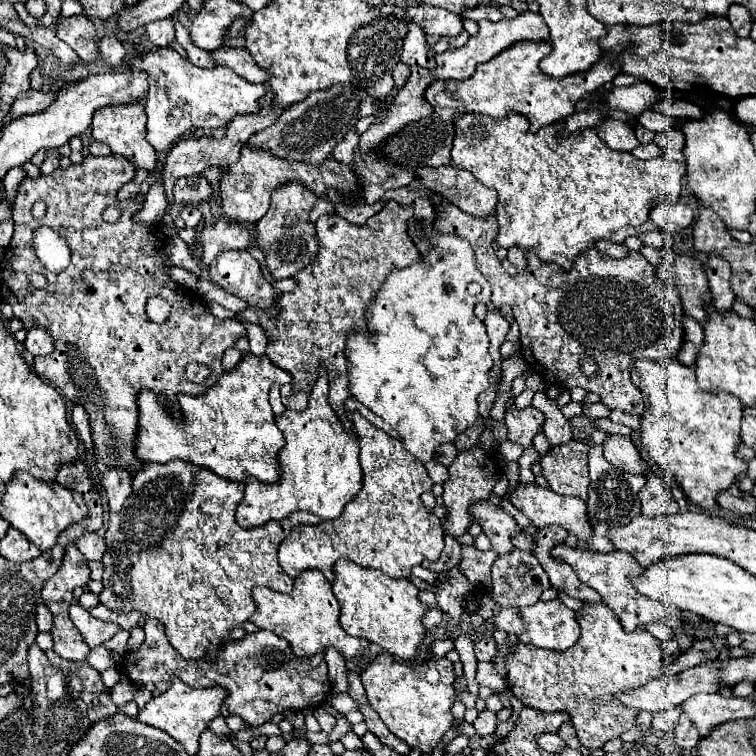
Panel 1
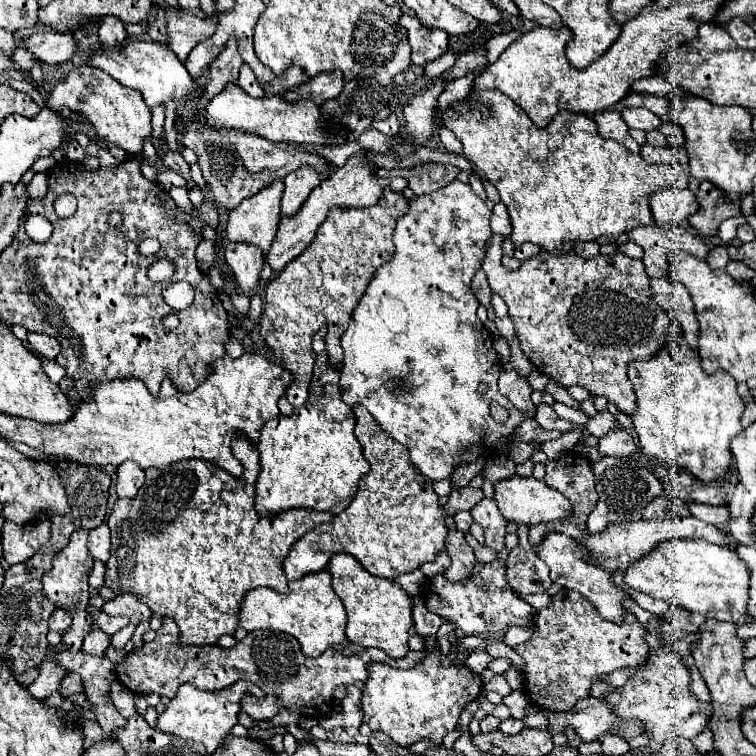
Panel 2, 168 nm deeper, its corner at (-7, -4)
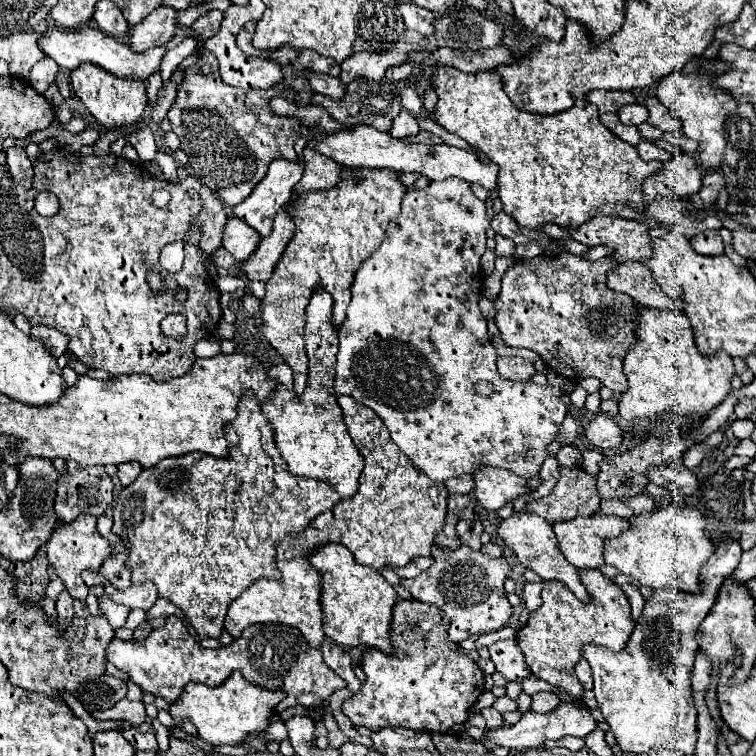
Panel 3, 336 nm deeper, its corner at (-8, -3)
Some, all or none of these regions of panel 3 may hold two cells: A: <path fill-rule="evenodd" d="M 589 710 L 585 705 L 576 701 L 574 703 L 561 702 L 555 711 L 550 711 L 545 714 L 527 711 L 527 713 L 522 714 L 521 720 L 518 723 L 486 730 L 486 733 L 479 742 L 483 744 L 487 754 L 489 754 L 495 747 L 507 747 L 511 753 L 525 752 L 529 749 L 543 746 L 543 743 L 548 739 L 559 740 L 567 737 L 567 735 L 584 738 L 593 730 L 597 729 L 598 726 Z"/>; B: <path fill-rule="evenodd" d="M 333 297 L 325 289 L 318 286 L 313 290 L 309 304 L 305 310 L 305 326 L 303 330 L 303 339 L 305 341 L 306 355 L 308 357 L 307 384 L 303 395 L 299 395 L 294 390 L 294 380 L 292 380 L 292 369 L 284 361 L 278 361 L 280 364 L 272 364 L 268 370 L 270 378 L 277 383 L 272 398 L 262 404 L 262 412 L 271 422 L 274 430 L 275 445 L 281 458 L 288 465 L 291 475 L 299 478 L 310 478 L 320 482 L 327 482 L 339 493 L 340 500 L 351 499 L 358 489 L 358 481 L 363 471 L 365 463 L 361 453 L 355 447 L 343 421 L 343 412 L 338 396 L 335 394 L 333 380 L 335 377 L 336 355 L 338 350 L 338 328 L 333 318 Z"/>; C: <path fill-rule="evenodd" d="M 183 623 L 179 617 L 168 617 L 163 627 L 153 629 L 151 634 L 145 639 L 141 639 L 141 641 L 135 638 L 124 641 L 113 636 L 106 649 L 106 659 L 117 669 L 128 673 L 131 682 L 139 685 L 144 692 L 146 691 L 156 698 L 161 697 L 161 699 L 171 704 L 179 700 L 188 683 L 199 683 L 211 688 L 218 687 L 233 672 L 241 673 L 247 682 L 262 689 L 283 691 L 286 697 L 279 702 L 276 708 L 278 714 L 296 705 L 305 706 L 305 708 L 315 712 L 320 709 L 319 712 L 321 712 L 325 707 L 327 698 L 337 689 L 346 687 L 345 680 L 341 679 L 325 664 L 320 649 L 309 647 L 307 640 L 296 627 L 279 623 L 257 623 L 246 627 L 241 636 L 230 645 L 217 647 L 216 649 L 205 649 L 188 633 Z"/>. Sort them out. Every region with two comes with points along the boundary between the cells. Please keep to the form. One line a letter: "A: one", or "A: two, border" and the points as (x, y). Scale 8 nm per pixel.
A: one
B: one
C: one

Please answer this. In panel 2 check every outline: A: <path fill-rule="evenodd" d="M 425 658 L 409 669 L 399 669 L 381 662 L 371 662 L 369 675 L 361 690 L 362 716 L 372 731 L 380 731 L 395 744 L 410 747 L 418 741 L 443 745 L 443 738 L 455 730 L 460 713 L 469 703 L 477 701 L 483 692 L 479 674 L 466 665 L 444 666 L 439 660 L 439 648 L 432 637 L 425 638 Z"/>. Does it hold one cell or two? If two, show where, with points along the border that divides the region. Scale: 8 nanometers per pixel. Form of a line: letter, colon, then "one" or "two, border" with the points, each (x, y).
A: one

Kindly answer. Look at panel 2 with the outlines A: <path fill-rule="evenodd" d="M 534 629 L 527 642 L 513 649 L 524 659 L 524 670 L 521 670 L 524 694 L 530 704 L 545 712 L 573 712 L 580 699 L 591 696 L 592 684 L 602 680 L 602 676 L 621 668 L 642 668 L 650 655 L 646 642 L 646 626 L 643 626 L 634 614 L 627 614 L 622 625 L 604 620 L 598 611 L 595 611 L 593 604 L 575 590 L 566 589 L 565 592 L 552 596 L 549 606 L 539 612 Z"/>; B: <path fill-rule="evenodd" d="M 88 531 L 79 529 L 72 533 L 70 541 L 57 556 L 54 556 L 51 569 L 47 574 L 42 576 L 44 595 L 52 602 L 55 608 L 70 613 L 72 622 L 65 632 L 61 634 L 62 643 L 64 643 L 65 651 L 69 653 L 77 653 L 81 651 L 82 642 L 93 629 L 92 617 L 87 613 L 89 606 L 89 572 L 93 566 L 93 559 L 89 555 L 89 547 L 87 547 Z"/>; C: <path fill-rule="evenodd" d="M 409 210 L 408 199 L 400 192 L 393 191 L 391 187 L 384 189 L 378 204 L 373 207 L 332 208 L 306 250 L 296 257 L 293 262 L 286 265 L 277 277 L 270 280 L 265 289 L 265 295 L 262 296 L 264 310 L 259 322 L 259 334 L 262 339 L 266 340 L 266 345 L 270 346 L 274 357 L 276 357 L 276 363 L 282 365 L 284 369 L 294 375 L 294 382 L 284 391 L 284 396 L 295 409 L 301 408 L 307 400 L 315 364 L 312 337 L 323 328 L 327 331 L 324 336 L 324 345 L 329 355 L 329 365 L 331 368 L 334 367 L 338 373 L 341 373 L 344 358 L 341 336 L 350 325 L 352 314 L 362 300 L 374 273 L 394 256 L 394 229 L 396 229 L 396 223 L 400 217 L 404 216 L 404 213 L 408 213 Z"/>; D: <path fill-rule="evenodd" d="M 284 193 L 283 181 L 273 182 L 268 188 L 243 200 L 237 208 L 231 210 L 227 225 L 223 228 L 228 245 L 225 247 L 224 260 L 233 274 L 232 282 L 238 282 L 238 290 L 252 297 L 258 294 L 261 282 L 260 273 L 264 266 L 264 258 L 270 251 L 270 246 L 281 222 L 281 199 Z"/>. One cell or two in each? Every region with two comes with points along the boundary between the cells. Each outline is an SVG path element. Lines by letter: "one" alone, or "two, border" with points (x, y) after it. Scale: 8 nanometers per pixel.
A: one
B: one
C: one
D: two, border (228, 243), (253, 243), (262, 252), (264, 257)

